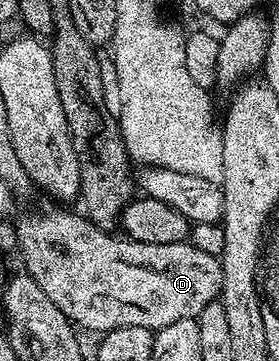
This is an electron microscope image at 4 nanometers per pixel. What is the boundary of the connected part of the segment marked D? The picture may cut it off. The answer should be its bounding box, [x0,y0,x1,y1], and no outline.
[17,212,223,334]

